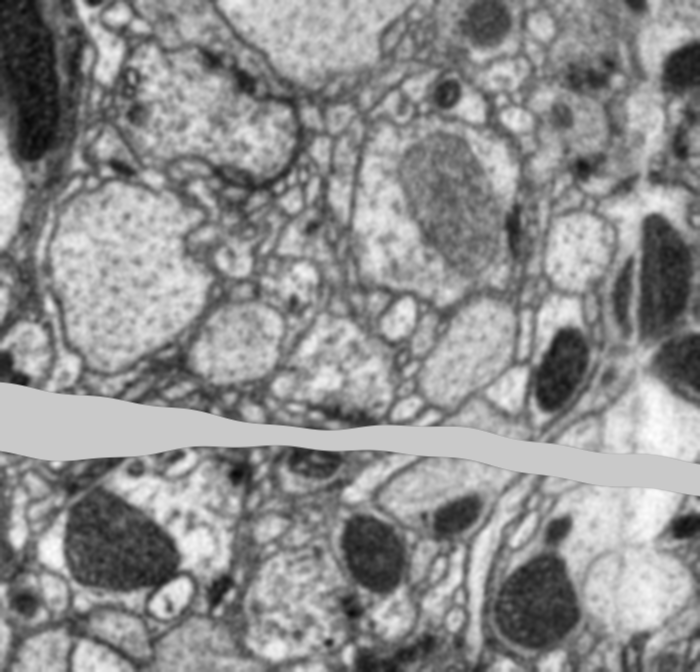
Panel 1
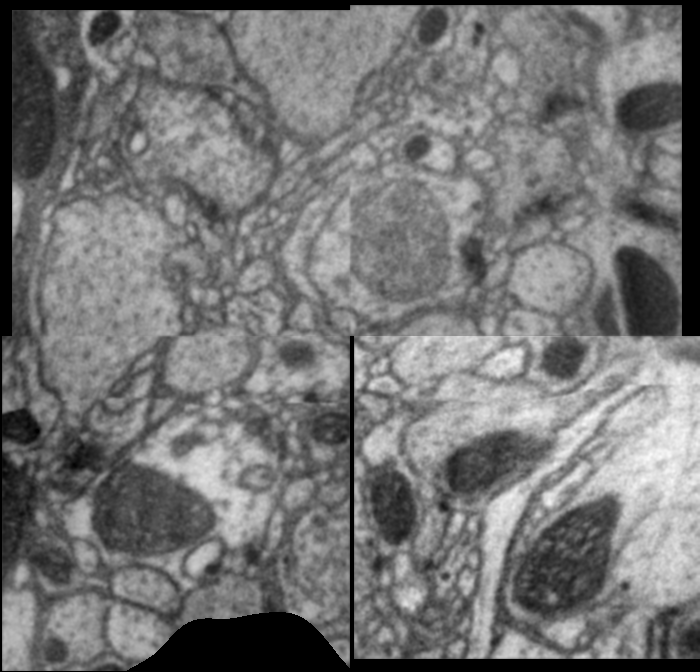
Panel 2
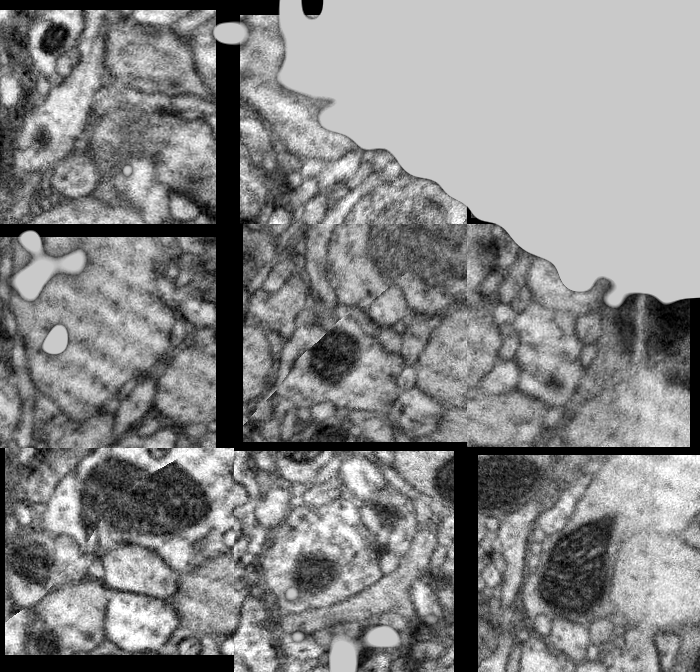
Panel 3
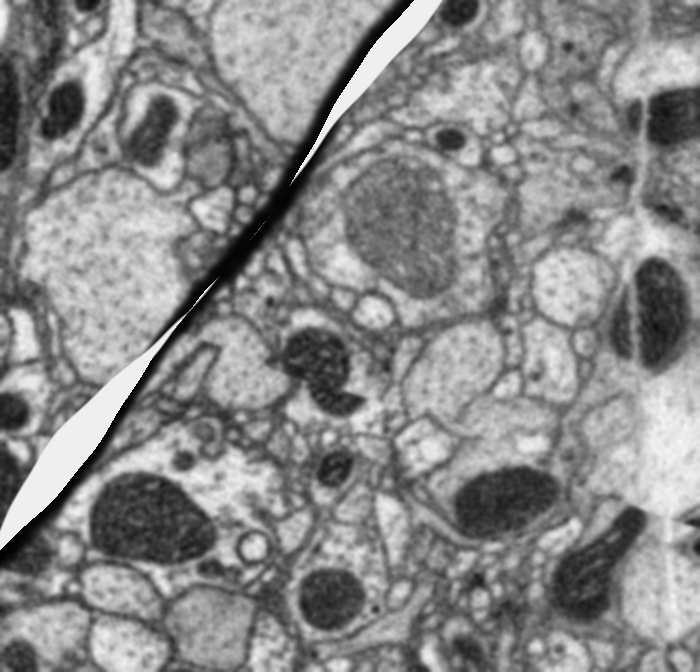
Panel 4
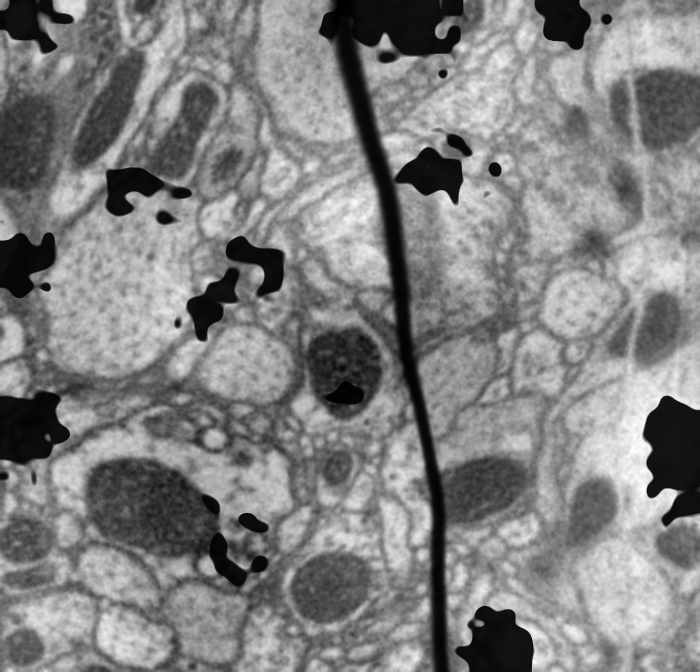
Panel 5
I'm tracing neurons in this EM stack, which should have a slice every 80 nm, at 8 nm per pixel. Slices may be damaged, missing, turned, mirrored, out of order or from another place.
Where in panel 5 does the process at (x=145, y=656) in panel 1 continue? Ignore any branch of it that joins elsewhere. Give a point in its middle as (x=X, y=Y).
(x=114, y=574)

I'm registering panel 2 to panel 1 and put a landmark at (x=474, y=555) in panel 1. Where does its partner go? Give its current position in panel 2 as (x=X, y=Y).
(x=490, y=513)

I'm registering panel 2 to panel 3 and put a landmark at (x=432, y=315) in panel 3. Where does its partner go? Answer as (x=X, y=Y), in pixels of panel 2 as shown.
(x=387, y=328)

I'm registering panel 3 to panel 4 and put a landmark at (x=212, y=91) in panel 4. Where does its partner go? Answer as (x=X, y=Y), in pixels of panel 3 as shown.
(x=195, y=111)

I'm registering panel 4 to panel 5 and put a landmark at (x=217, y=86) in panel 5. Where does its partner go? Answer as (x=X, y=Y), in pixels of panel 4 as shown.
(x=175, y=90)

